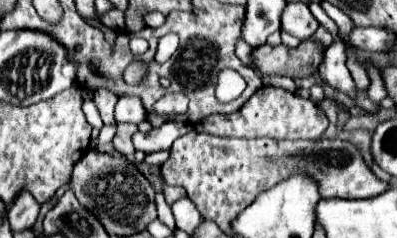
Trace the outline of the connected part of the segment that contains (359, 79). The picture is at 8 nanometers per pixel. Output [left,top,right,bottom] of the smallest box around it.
[347,54,367,90]

